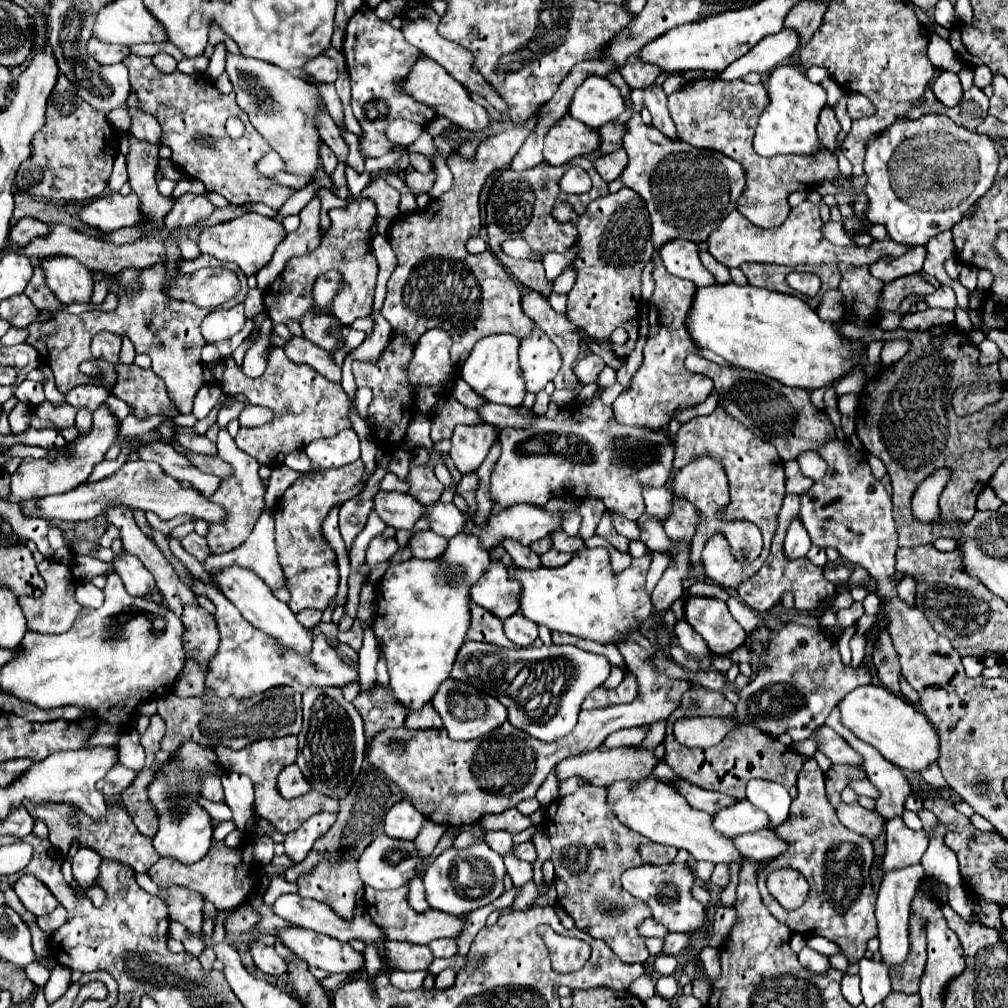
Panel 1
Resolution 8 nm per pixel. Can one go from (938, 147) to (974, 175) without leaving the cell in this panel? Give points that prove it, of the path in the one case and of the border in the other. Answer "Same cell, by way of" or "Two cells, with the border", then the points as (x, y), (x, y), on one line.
Same cell, by way of (975, 172)

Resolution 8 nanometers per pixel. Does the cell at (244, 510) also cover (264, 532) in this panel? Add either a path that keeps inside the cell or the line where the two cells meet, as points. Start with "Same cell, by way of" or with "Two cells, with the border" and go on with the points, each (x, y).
Two cells, with the border (213, 555), (225, 554), (241, 546), (249, 538), (249, 533), (252, 533), (260, 514), (266, 506)

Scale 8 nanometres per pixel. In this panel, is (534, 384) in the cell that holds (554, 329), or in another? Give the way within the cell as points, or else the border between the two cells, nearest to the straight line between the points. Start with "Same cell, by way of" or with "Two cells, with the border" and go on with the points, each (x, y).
Two cells, with the border (535, 325), (538, 325), (539, 329), (549, 338), (549, 341), (552, 341), (557, 346), (557, 351), (560, 353), (562, 367), (554, 381)

